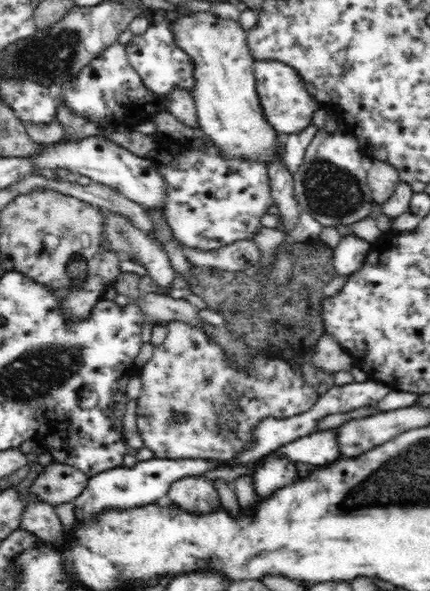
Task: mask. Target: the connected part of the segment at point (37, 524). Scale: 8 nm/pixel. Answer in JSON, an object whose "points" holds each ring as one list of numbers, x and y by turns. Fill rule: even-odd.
{"points":[[34,500,28,502,24,508,19,529,32,531,38,539,42,539,48,545,64,545,64,533,58,514,50,502]]}

